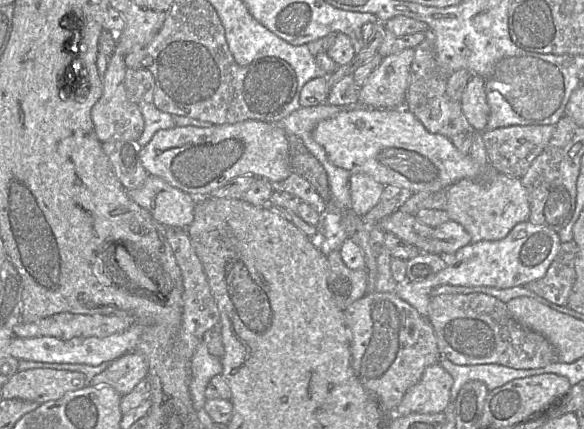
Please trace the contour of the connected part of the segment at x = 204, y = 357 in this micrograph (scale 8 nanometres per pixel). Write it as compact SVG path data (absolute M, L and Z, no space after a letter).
M201 341L190 361L189 390L196 411L204 408L207 401L205 389L210 379L222 373L220 358L212 355L204 341Z

